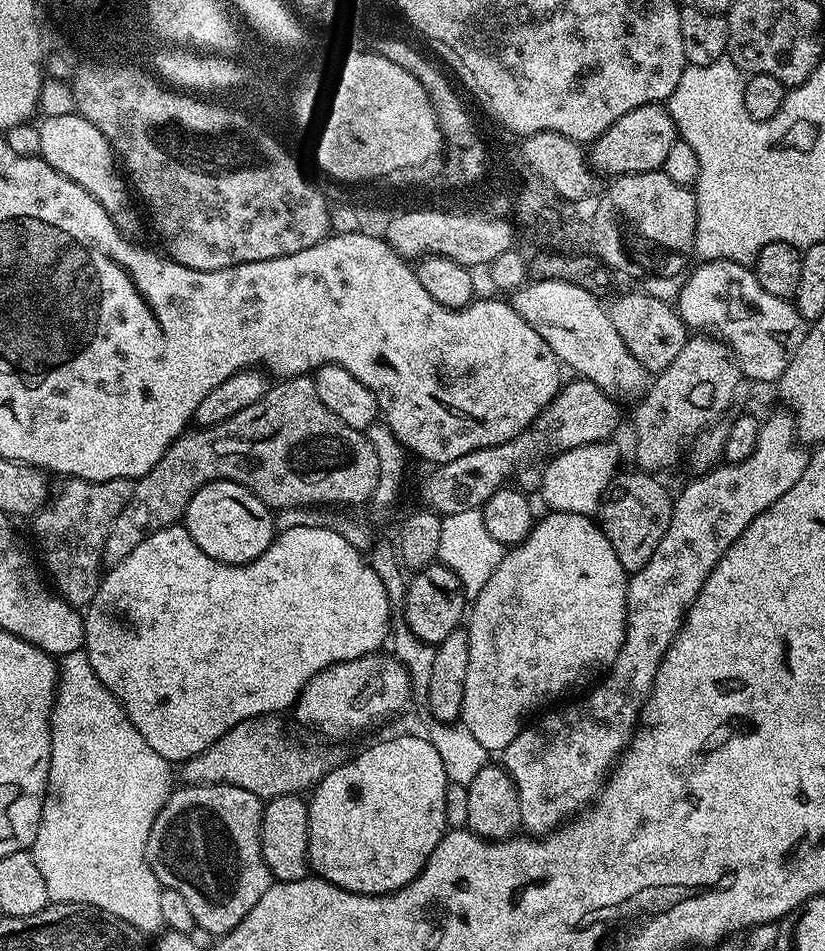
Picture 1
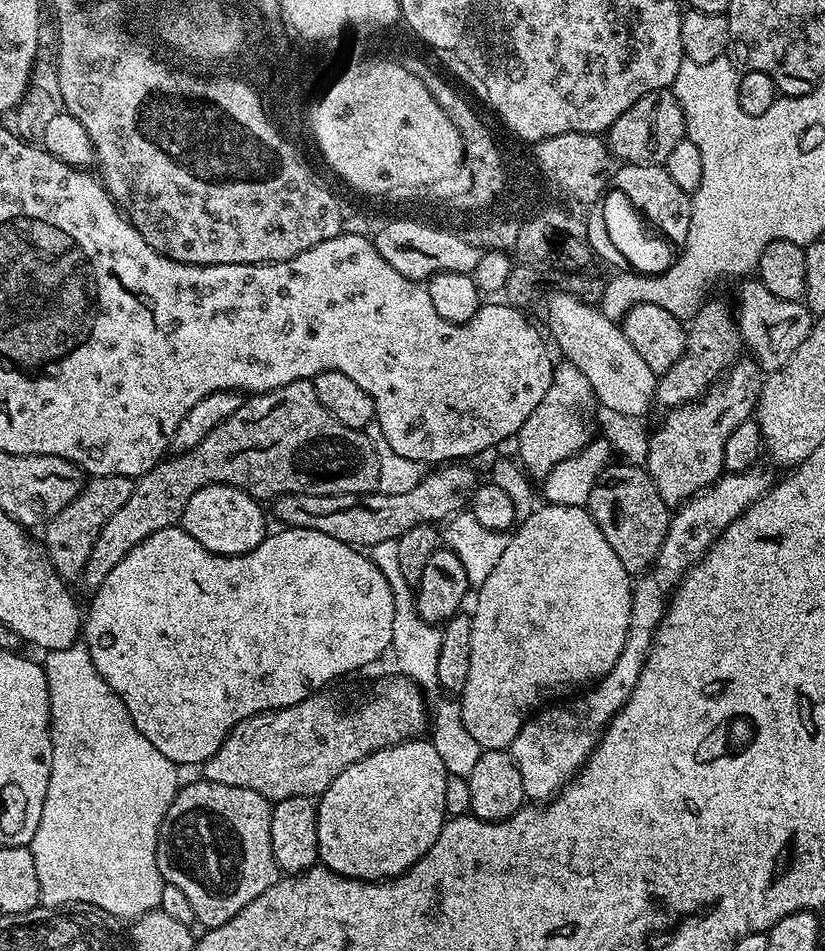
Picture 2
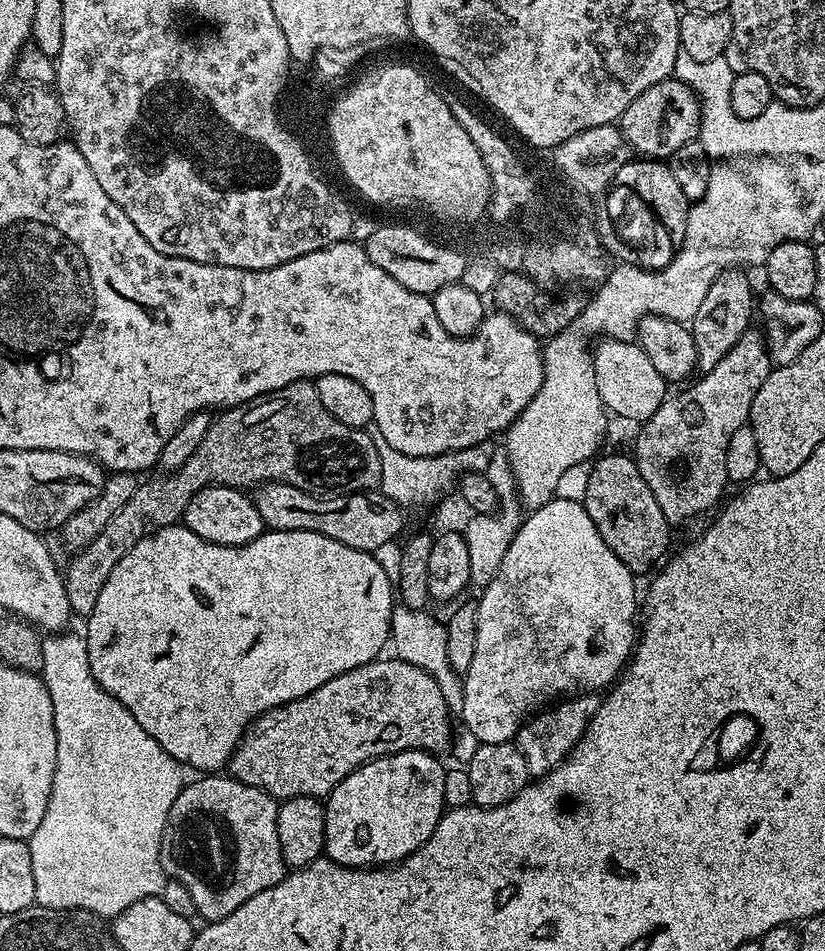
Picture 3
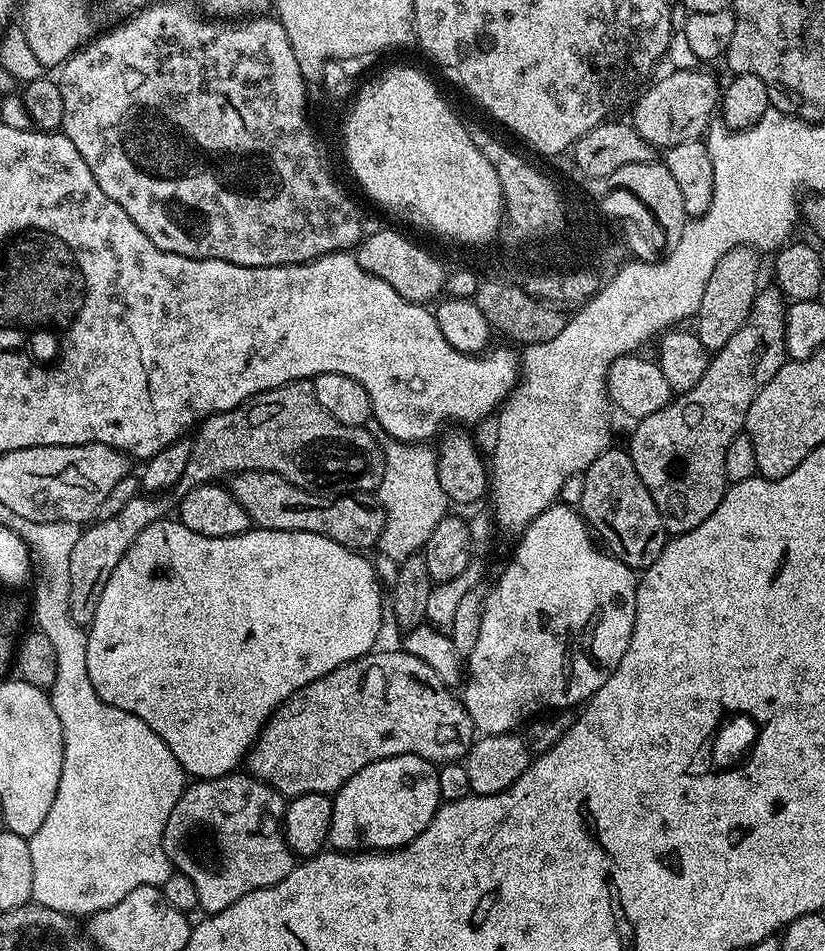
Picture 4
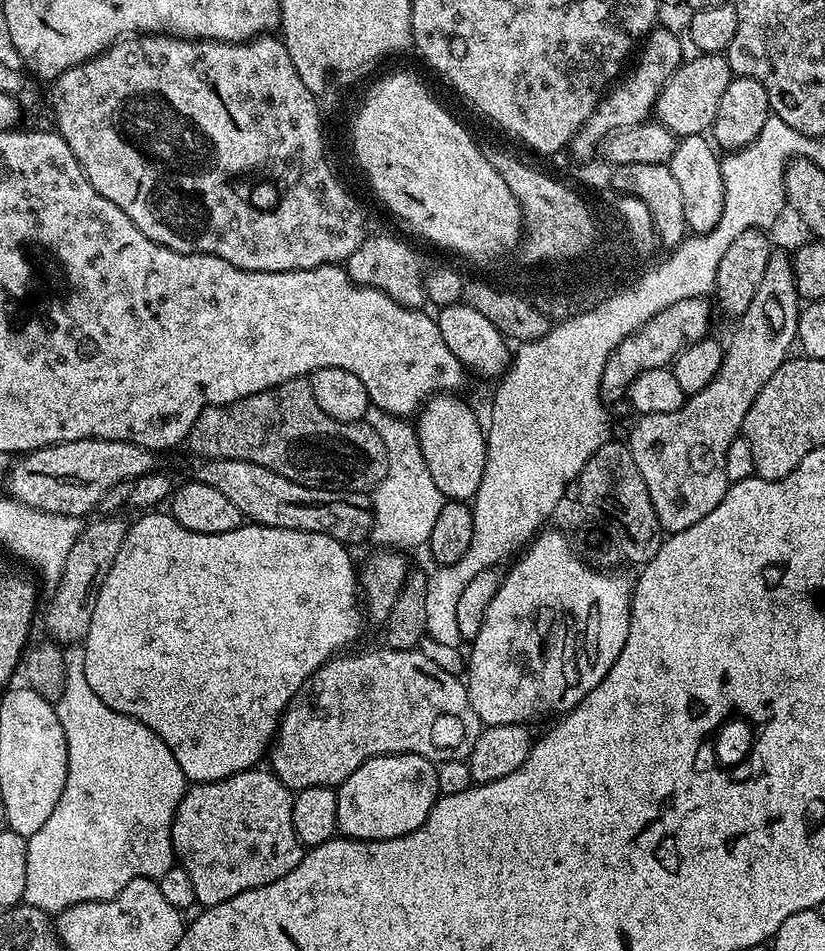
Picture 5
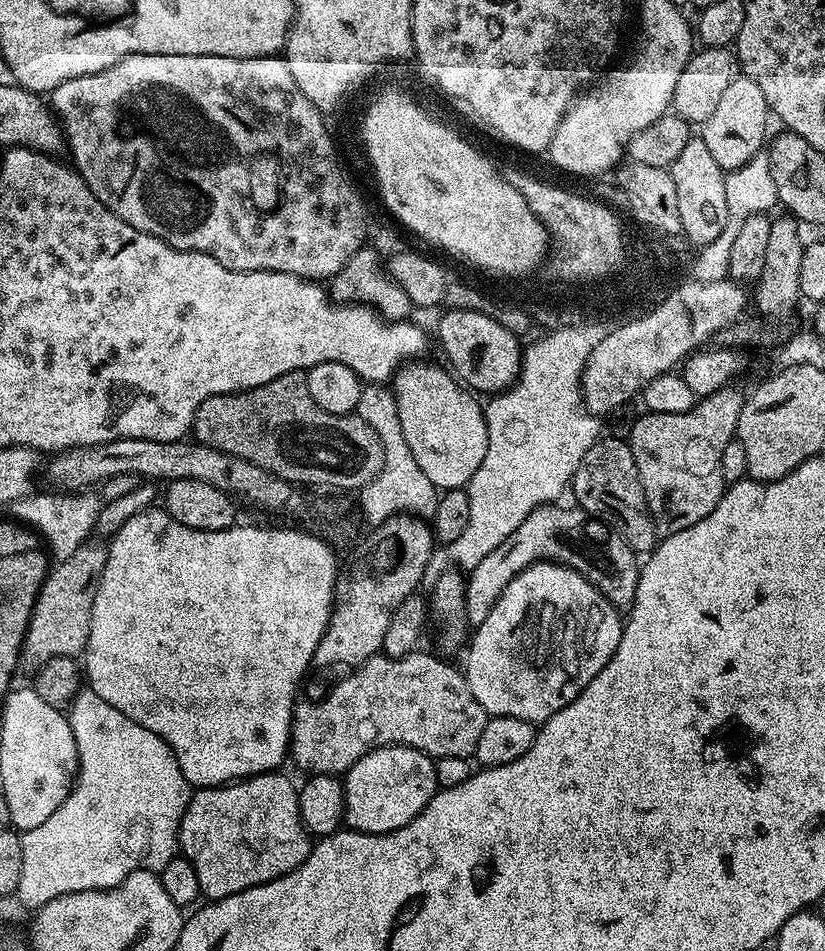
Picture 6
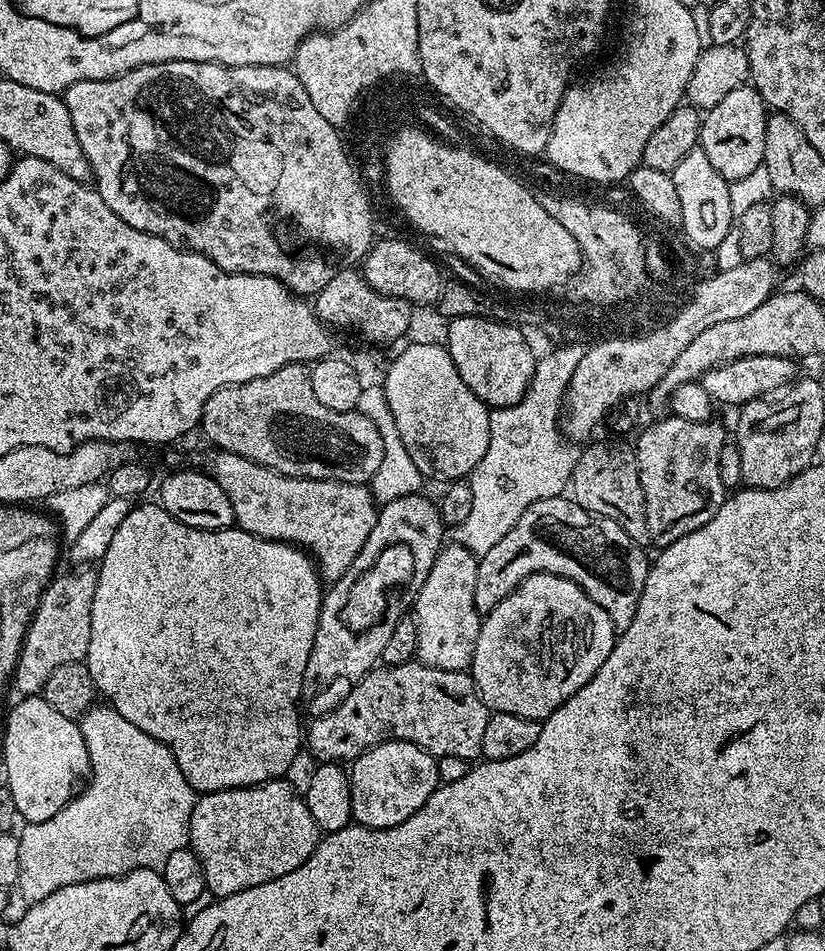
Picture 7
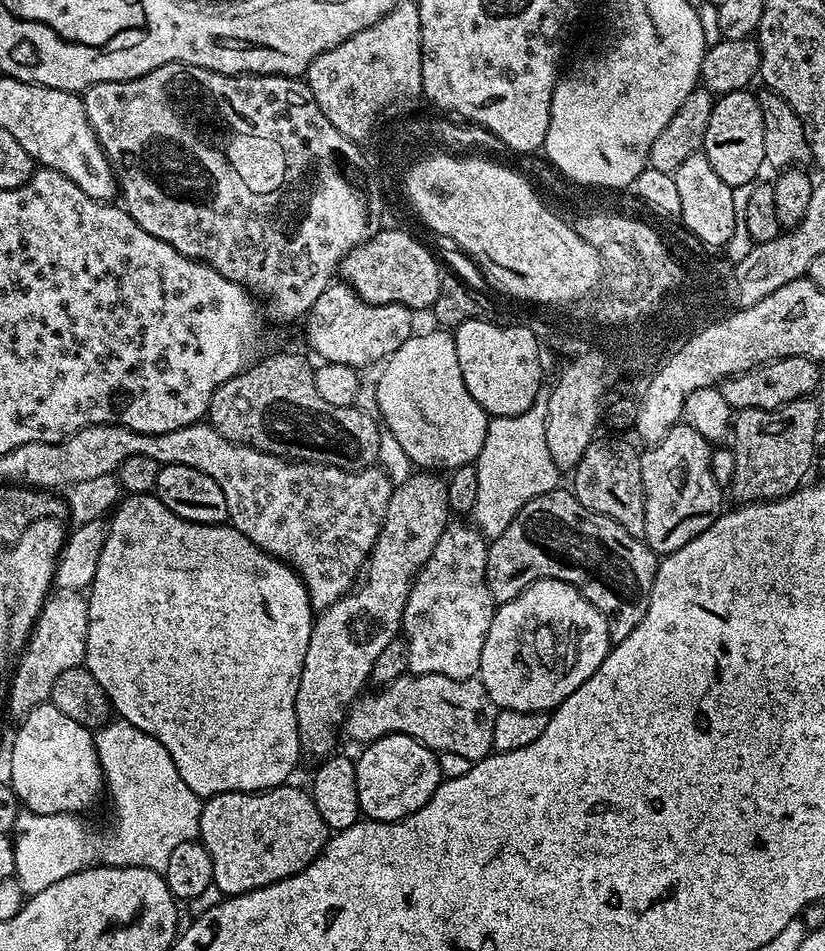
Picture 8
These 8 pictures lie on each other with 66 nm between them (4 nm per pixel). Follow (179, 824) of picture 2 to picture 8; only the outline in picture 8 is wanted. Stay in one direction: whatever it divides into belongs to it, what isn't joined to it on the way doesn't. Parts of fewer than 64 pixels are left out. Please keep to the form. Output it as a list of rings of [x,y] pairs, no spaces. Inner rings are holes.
[[[285,782],[278,788],[267,788],[264,792],[223,792],[217,796],[207,797],[200,810],[200,843],[206,846],[210,862],[214,866],[212,883],[215,891],[224,893],[225,897],[237,896],[262,886],[270,886],[282,878],[298,874],[324,849],[330,839],[330,830],[318,814],[311,795],[300,788],[291,788]]]

